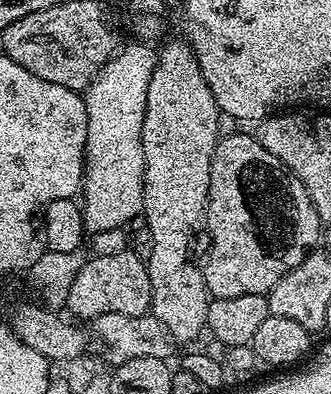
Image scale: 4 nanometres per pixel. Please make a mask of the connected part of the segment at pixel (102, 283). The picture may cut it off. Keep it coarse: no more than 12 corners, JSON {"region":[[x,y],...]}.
{"region":[[130,250],[81,263],[66,308],[77,321],[149,315],[145,260]]}

